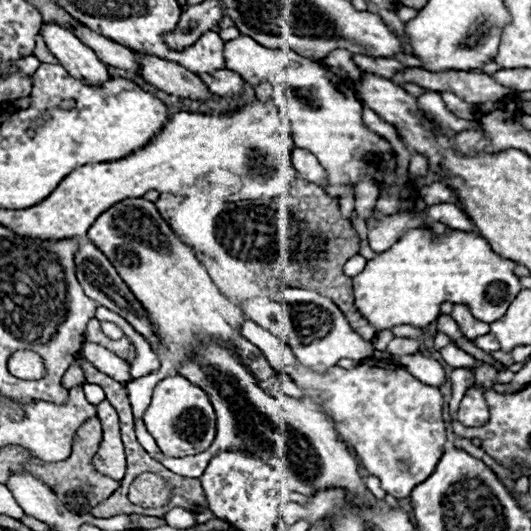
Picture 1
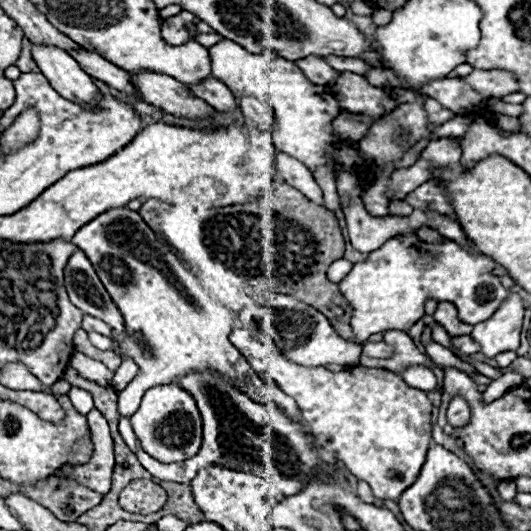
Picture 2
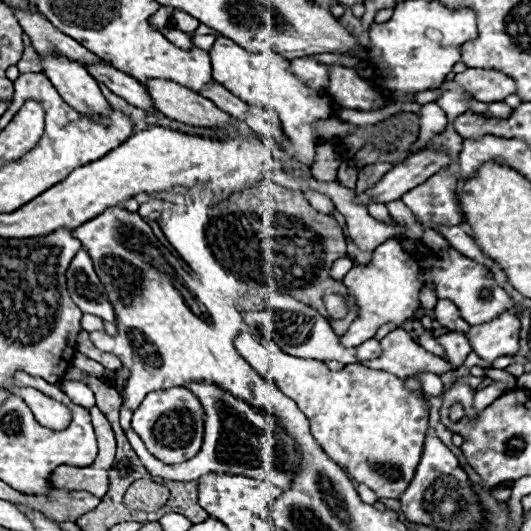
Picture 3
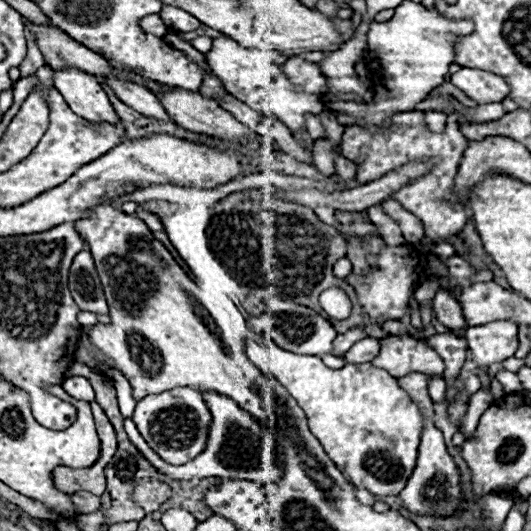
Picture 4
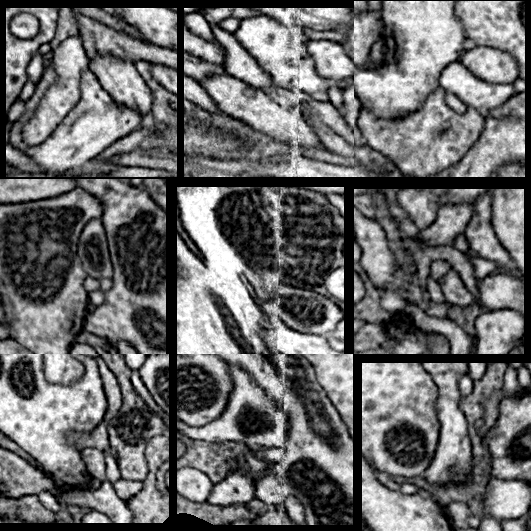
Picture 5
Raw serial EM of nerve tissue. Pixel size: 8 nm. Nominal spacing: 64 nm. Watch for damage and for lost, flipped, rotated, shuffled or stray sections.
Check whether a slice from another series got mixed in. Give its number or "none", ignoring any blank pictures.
none

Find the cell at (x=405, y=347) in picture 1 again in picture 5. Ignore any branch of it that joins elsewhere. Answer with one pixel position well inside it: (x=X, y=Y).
(x=372, y=337)

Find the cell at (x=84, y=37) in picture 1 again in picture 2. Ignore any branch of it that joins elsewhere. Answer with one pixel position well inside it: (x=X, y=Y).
(x=96, y=65)

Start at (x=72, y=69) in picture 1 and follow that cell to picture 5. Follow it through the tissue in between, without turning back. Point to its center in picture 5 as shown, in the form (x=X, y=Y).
(x=117, y=77)

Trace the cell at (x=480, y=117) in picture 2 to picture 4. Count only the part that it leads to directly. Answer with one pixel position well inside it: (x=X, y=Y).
(x=495, y=154)

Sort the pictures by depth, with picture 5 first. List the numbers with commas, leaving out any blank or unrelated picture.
5, 4, 3, 2, 1

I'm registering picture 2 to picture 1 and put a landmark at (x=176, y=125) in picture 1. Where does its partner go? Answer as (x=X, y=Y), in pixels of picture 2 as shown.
(x=159, y=132)

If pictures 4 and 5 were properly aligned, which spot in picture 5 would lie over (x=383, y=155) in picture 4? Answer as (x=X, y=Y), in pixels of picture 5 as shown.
(x=398, y=130)

